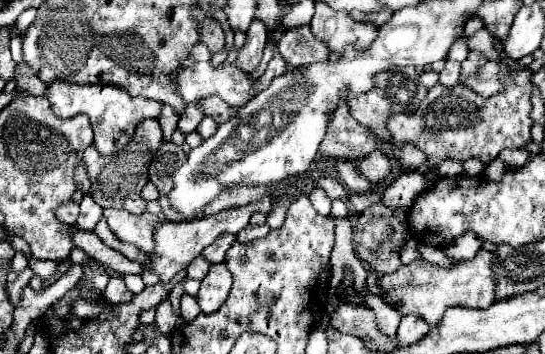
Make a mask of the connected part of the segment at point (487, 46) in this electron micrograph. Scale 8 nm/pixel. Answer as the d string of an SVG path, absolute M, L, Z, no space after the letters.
M481 29L481 31L473 33L471 37L465 37L465 33L461 33L459 39L465 39L465 41L467 41L467 47L469 47L471 51L481 51L481 53L487 55L489 59L497 61L499 55L497 55L497 51L495 51L495 47L493 47L493 35L491 35L487 29Z

